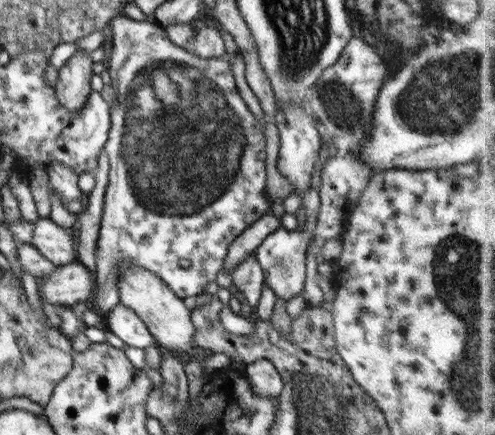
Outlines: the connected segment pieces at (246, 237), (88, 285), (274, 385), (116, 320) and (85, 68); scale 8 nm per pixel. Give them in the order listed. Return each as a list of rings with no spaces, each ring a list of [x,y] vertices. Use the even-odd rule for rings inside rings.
[[[271,210],[264,213],[232,241],[223,264],[226,272],[232,272],[242,260],[246,260],[252,252],[255,252],[270,233],[280,228],[282,228],[281,221]]]
[[[80,261],[58,266],[37,283],[41,301],[64,306],[85,303],[96,286],[95,275]]]
[[[260,359],[243,366],[253,394],[266,399],[279,397],[283,392],[283,380],[272,362]]]
[[[120,302],[108,313],[105,329],[116,334],[128,346],[144,349],[156,344],[144,321],[132,311],[132,308]]]
[[[77,48],[74,56],[59,69],[55,86],[56,96],[70,113],[76,113],[78,109],[84,107],[89,93],[92,92],[90,88],[92,64],[90,54]]]

